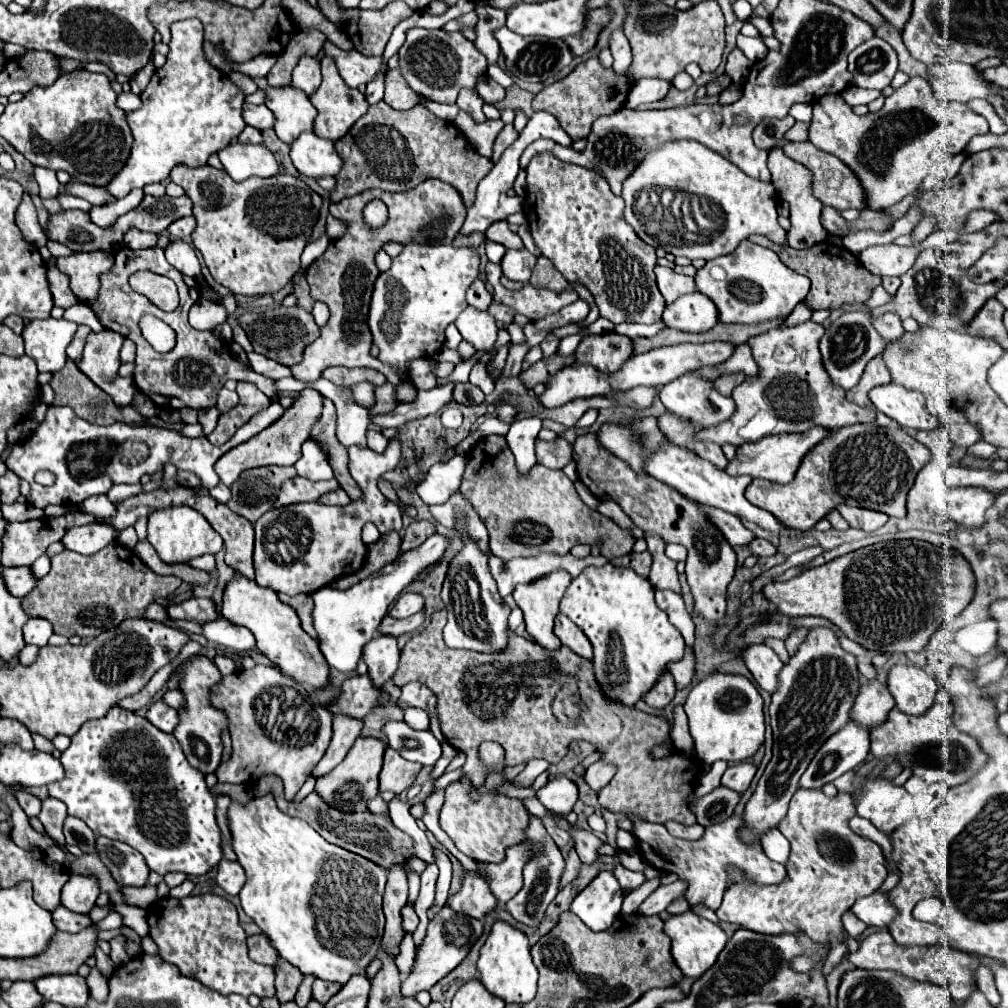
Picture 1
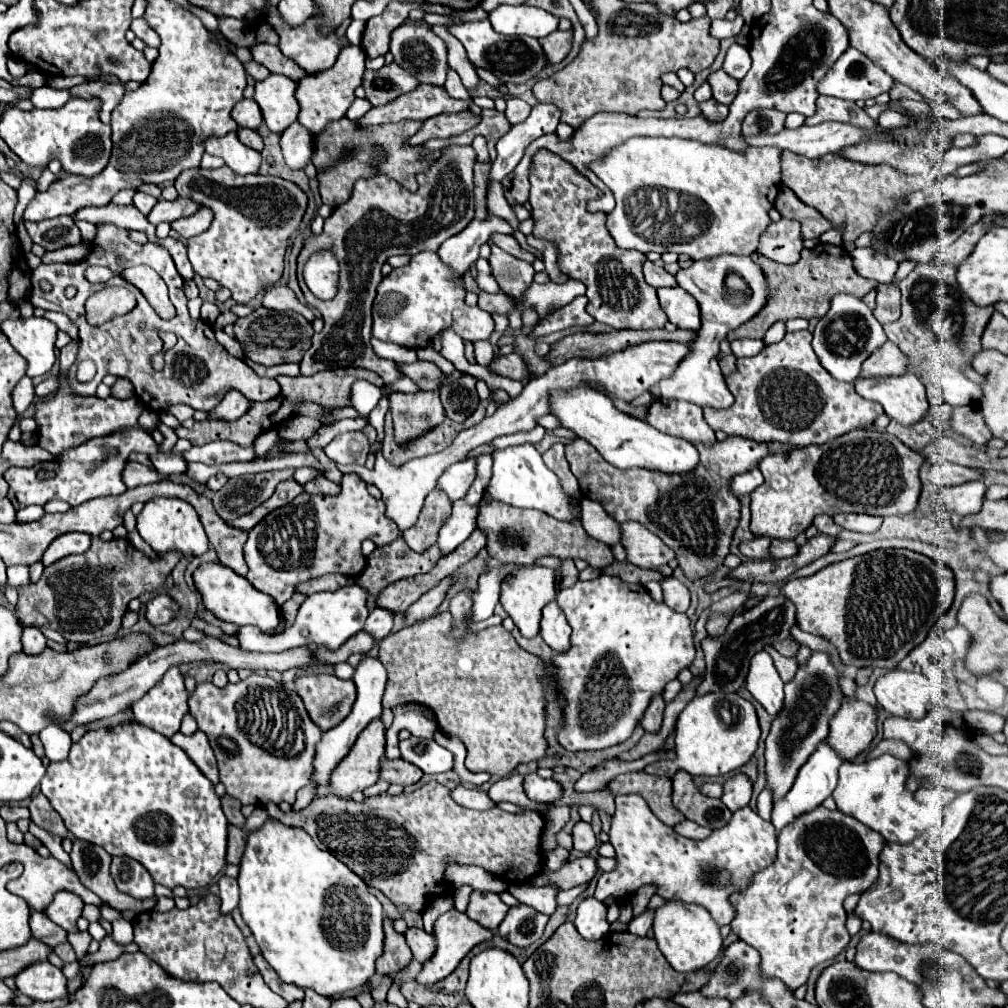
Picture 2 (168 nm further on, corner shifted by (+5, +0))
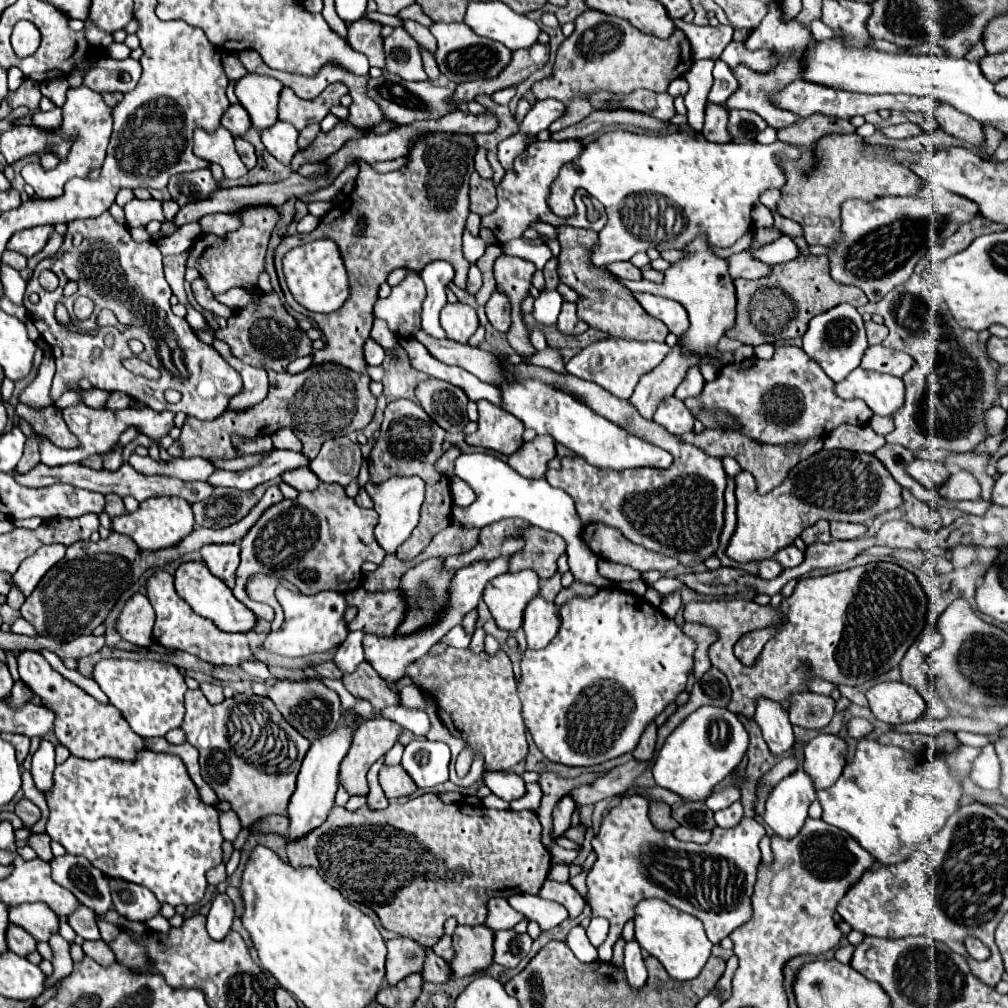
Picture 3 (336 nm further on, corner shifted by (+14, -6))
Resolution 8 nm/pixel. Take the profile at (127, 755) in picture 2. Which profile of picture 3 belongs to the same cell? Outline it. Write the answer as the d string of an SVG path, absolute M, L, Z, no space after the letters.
M140 752L136 762L114 758L82 760L70 756L54 770L54 788L46 794L50 818L46 832L60 842L68 854L84 856L108 878L140 884L170 906L198 904L206 892L206 872L222 862L222 834L216 808L198 800L198 790L190 780L180 756L168 752Z

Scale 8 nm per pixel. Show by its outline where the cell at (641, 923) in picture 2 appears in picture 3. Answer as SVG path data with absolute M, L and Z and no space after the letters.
M628 942L624 948L624 970L626 970L626 980L630 984L630 988L640 990L644 988L646 980L648 980L648 972L644 966L644 958L640 954L640 944Z

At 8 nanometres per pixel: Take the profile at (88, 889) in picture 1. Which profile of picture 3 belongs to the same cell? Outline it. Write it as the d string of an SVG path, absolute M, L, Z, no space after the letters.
M38 902L8 908L8 920L24 928L38 942L48 942L48 938L58 932L58 916L54 916L46 904Z

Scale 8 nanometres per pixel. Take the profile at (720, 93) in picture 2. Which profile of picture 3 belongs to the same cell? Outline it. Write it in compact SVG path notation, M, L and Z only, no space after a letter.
M714 104L706 106L706 124L704 124L704 138L708 142L716 142L716 144L728 144L732 142L732 136L726 130L726 108L718 108Z

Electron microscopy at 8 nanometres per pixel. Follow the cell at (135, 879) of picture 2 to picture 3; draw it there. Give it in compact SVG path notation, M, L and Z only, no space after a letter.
M110 880L110 890L114 910L126 920L146 922L154 918L162 908L152 892L146 892L146 888L138 888L136 884L126 884L124 880Z

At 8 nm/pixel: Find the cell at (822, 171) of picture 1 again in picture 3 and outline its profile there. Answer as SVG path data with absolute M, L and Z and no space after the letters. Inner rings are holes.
M842 134L842 136L826 136L818 142L818 154L822 158L802 158L800 162L794 160L782 160L780 168L786 176L786 184L780 188L782 192L782 200L778 202L778 214L784 218L790 218L794 222L798 222L802 226L804 232L804 240L808 244L820 244L820 246L830 246L834 240L838 240L838 232L840 232L840 206L846 200L866 200L866 202L874 202L876 198L882 196L914 196L920 188L922 188L922 178L918 178L914 172L910 172L908 168L902 168L900 164L896 164L896 160L892 158L890 152L876 148L874 156L864 156L862 148L864 148L864 140L858 134ZM802 166L814 166L812 172L808 172L806 176L802 174Z

